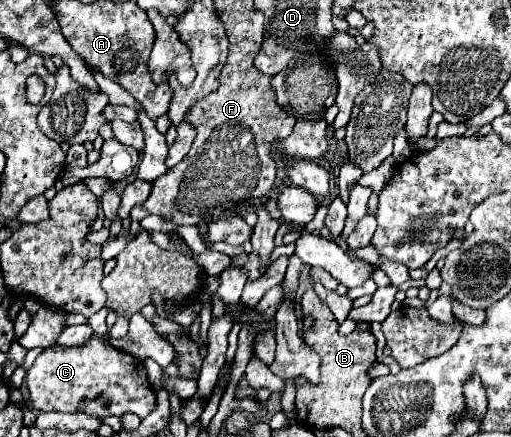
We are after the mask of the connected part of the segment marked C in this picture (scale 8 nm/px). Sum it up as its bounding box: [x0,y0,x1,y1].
[26,335,158,419]

